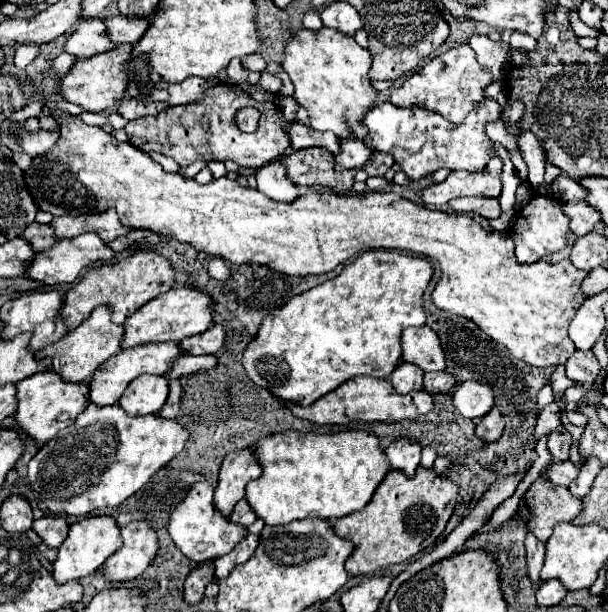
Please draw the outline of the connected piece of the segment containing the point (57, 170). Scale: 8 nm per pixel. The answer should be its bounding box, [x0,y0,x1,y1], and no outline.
[26,110,588,366]

